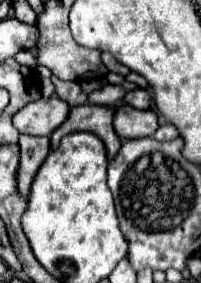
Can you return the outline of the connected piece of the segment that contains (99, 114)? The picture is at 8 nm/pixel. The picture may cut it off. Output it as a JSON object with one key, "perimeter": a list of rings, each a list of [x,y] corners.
{"perimeter":[[[88,102],[80,104],[80,106],[72,106],[68,120],[60,128],[56,128],[50,136],[52,148],[58,148],[60,140],[66,134],[92,132],[92,134],[100,136],[100,140],[106,144],[108,158],[114,158],[114,154],[120,150],[122,142],[112,128],[112,118],[114,118],[114,106],[100,106],[100,104],[88,104]]]}

